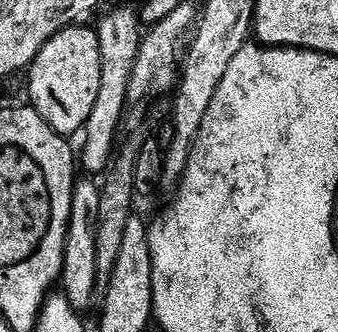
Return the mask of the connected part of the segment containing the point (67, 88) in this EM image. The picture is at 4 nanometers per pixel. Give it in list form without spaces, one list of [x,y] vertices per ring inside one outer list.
[[[89,25],[64,27],[58,35],[51,37],[28,68],[28,102],[60,135],[73,137],[80,132],[95,109],[95,97],[99,97],[101,58],[99,37]]]

